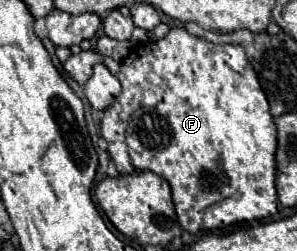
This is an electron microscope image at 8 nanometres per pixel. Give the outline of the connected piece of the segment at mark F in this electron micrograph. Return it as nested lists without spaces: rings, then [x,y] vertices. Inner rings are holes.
[[[171,28],[159,42],[135,46],[133,52],[129,52],[129,56],[121,62],[115,76],[123,90],[121,96],[117,96],[117,100],[103,110],[101,118],[101,136],[107,140],[107,152],[119,174],[149,170],[169,182],[175,212],[183,230],[197,234],[227,228],[237,222],[263,220],[277,214],[277,128],[273,124],[265,92],[241,46],[213,44],[187,34],[185,28]],[[119,112],[125,122],[123,138],[119,138],[117,126]]]

